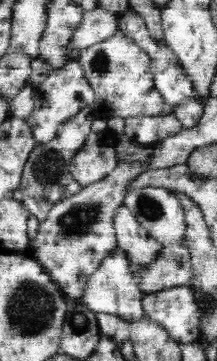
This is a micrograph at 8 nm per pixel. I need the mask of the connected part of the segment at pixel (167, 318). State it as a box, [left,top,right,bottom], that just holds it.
[143,287,197,345]

